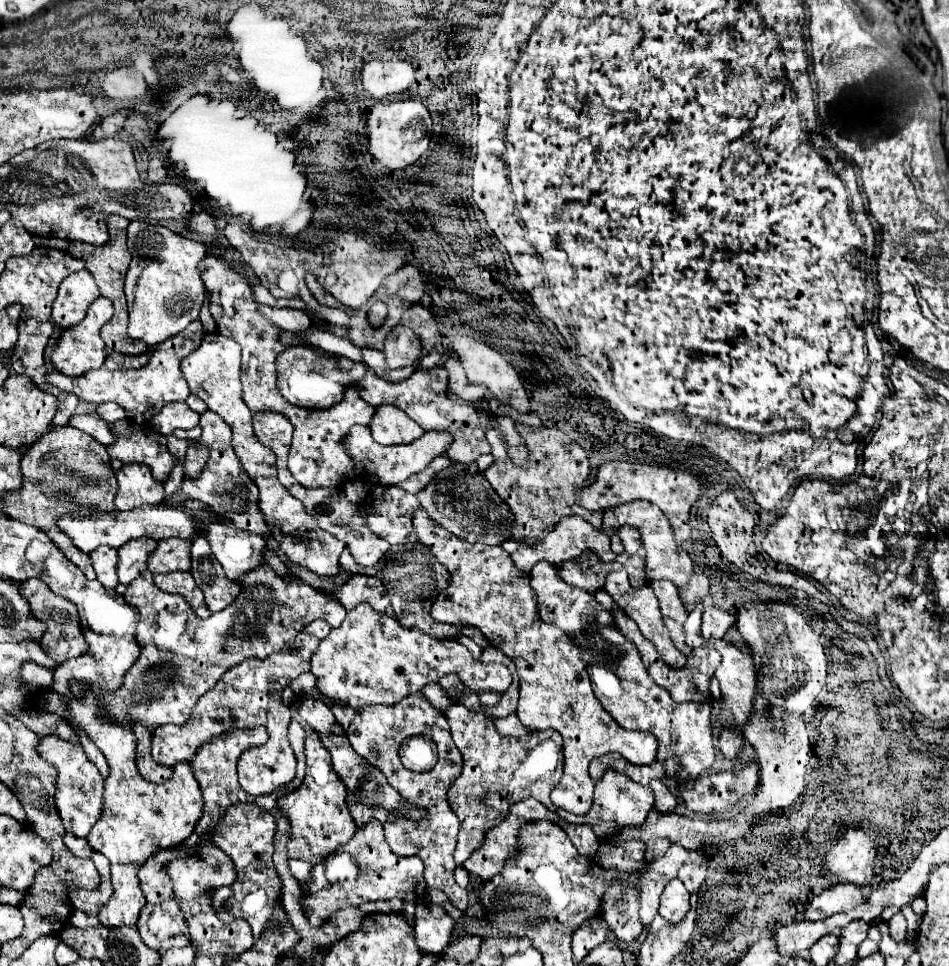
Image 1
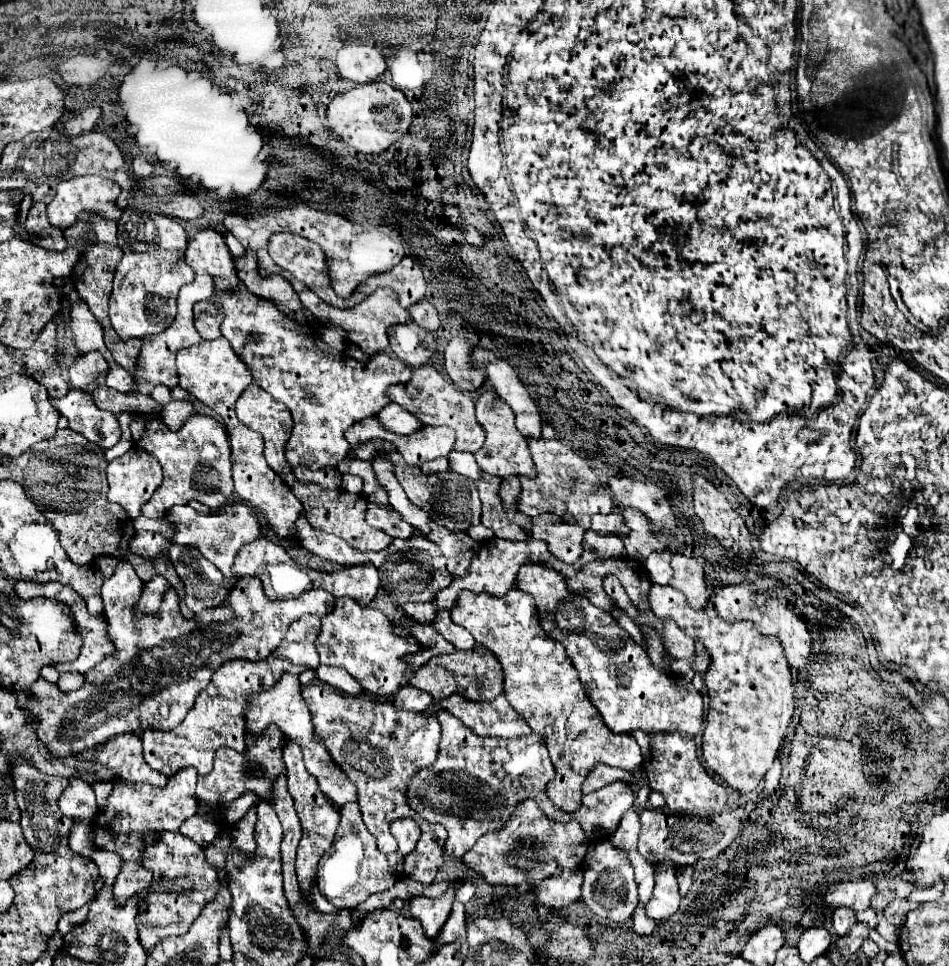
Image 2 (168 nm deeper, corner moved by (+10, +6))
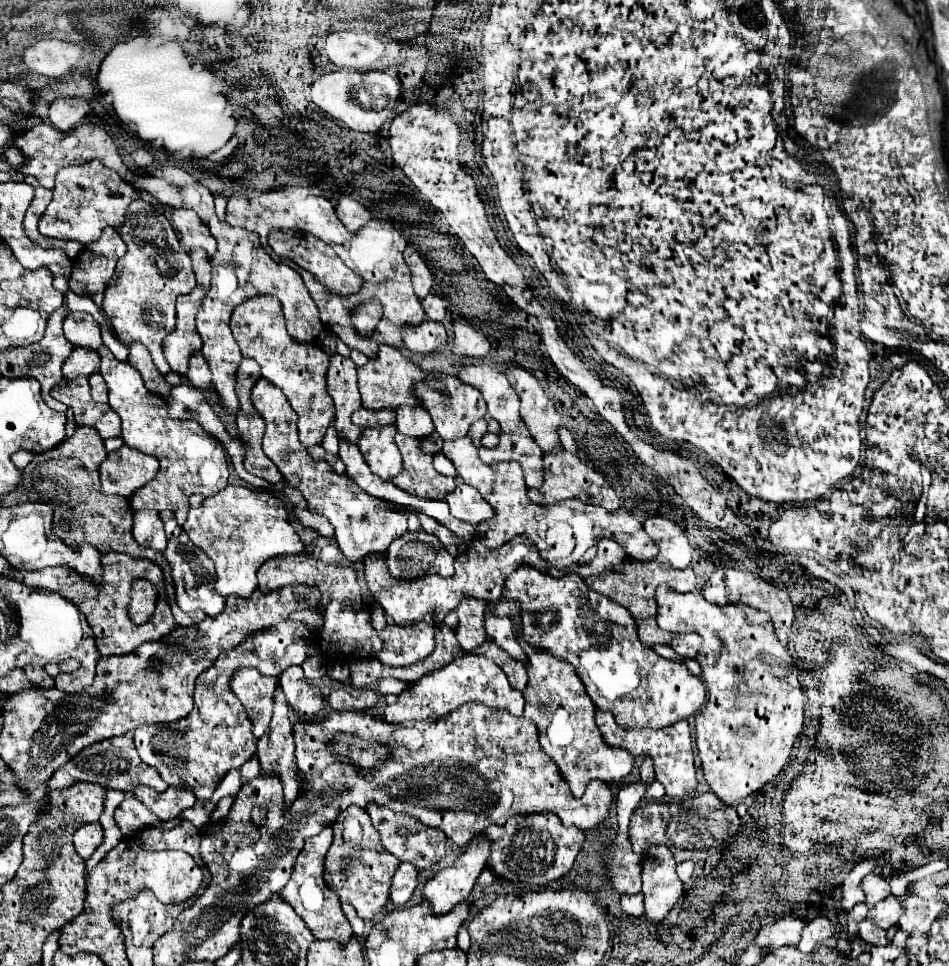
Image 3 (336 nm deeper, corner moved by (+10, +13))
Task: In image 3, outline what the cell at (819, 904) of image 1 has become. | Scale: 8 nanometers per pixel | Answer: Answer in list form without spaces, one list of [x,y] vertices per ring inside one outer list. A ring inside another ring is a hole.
[[[867,875],[867,879],[863,879],[863,889],[865,889],[865,903],[869,907],[875,907],[879,901],[883,901],[887,895],[891,895],[889,883],[883,877],[877,875]]]

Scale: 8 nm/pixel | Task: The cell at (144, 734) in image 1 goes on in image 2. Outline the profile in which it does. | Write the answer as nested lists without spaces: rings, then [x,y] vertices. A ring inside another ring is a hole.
[[[119,734],[111,738],[111,742],[105,742],[103,746],[95,746],[91,750],[83,750],[79,754],[69,754],[63,760],[59,756],[53,756],[51,750],[43,746],[35,746],[35,750],[23,750],[23,756],[33,760],[33,766],[39,766],[43,772],[53,772],[53,774],[63,774],[63,776],[77,776],[83,778],[85,782],[93,784],[95,780],[109,780],[113,782],[115,778],[123,778],[125,782],[149,782],[153,786],[165,786],[167,776],[151,770],[143,758],[143,746],[141,740],[135,734]]]

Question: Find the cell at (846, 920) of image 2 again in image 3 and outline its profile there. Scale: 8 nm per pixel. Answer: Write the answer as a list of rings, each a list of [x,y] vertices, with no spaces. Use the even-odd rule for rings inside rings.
[[[883,858],[866,859],[858,863],[854,869],[846,875],[845,883],[843,883],[843,907],[845,907],[845,909],[851,909],[855,903],[859,903],[859,901],[865,899],[862,879],[877,867],[883,866],[884,862],[885,860]]]

